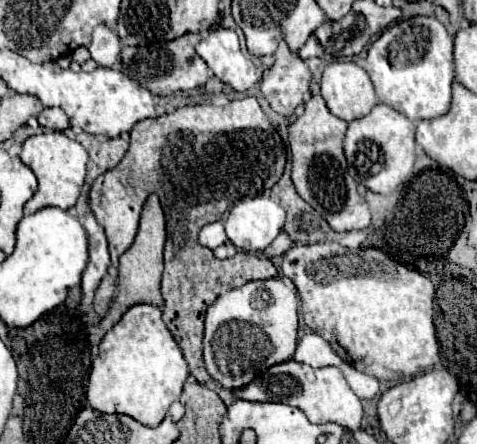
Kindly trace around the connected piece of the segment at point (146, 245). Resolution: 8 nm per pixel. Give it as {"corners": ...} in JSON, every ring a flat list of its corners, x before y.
{"corners":[[150,195,148,201,144,203,144,211,142,211,142,217,140,217,140,227,138,227,136,241,120,257,120,267,118,267,118,281,120,281,118,283,118,297,114,299,110,311,88,333,91,347,96,348,99,345,102,337,122,319,122,315,132,305,140,305,140,303,148,303,148,305,156,305,156,307,164,305,164,299,160,295,160,279,162,279,162,271,164,271,164,255,162,255,164,253,164,245,166,245,164,211,160,207,158,195]]}

